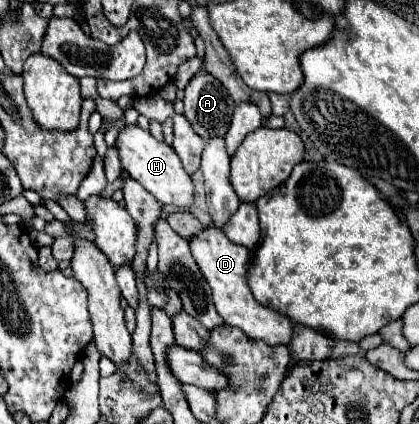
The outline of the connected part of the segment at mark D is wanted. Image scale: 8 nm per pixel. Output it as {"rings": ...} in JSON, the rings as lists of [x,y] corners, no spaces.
{"rings":[[[214,225],[202,229],[188,243],[190,243],[190,251],[192,251],[194,261],[198,263],[204,279],[208,281],[208,285],[212,289],[216,311],[220,313],[224,323],[242,329],[250,339],[260,339],[260,341],[264,341],[268,345],[280,345],[280,343],[286,345],[286,341],[290,339],[292,321],[288,321],[288,317],[282,317],[280,313],[274,313],[268,307],[258,305],[256,299],[252,297],[250,289],[248,289],[246,277],[248,277],[248,267],[250,267],[252,251],[242,247],[242,245],[232,243]]]}

